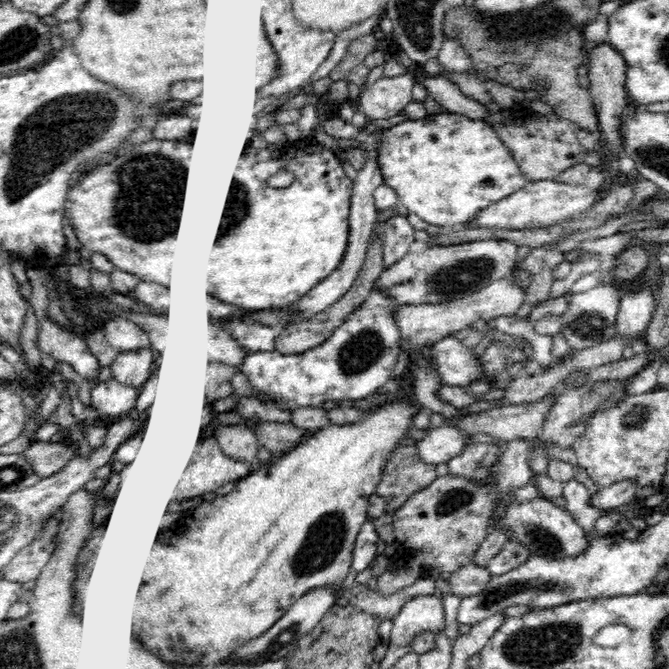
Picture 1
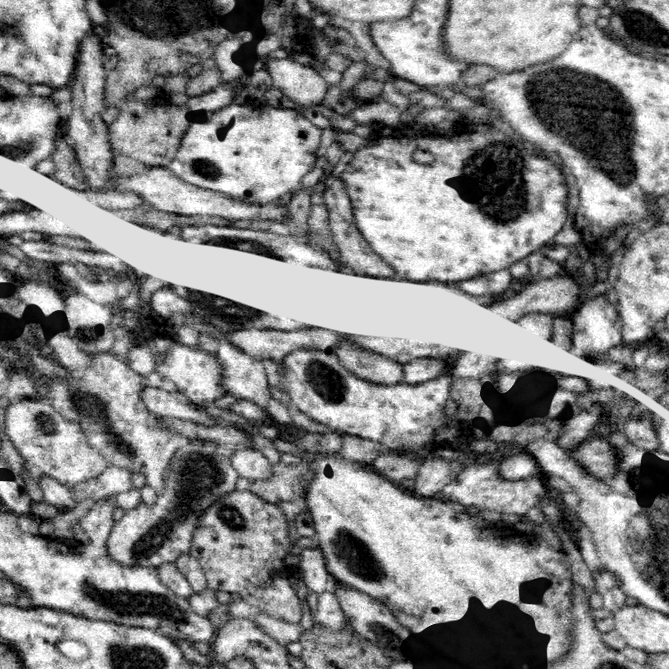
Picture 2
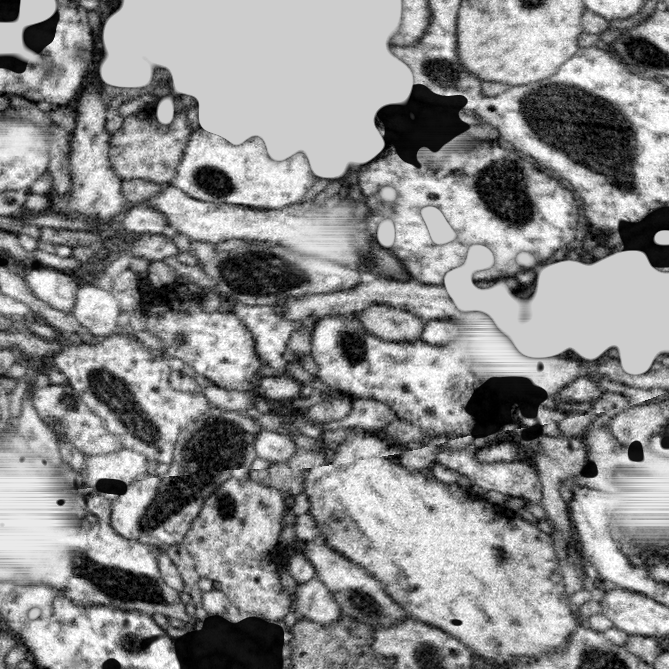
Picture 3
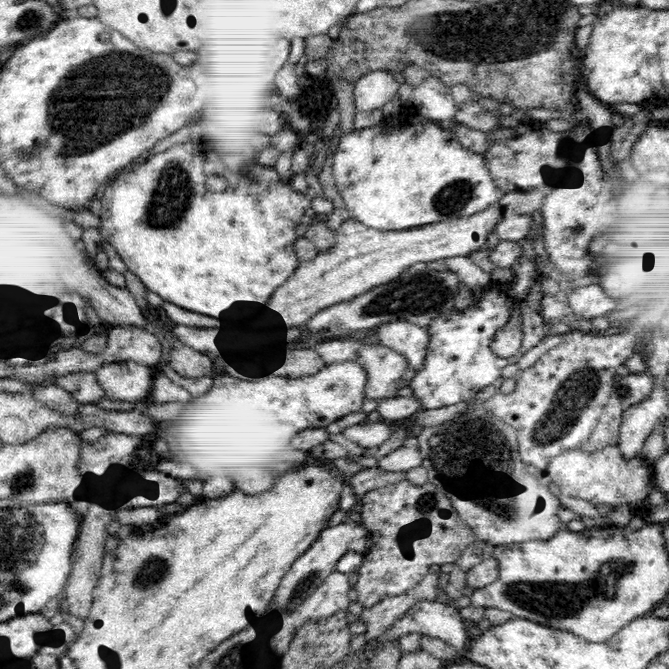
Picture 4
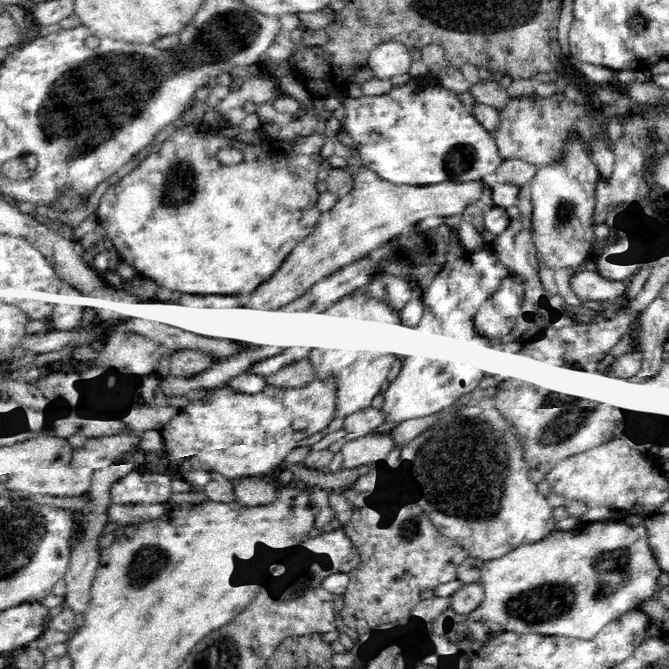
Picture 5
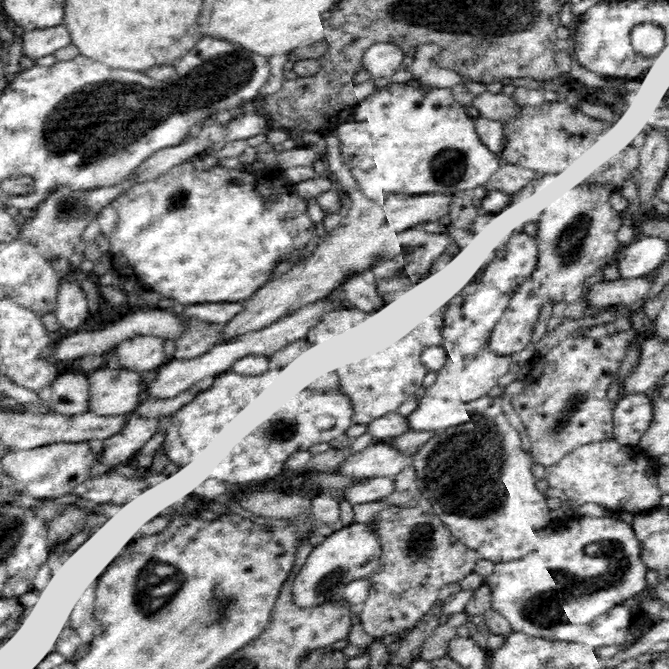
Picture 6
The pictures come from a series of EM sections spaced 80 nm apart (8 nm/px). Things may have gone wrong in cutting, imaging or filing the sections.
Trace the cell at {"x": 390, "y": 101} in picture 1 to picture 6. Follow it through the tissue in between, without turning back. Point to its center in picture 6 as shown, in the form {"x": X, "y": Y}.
{"x": 382, "y": 60}

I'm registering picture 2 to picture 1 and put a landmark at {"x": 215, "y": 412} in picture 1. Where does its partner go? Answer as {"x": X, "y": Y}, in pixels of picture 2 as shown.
{"x": 470, "y": 434}

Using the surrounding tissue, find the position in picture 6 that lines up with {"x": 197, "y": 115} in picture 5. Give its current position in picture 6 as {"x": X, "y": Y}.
{"x": 197, "y": 144}

